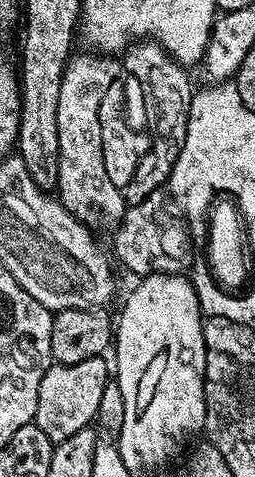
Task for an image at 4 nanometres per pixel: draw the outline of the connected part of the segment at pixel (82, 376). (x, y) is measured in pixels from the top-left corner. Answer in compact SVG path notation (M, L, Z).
M99 356L80 360L80 364L52 364L44 372L44 380L40 380L40 396L36 396L33 425L38 426L51 442L57 444L68 440L68 436L80 432L80 428L91 425L97 419L100 396L104 396L104 388L112 374L105 361L105 357Z

